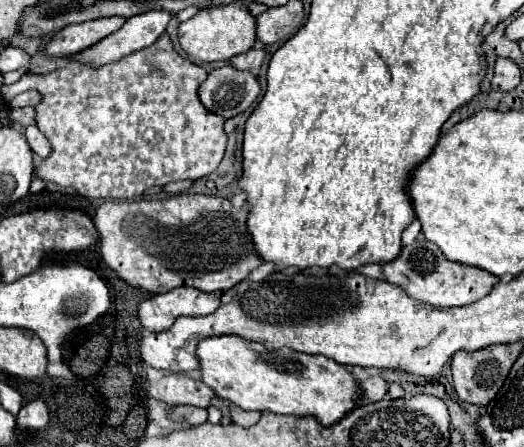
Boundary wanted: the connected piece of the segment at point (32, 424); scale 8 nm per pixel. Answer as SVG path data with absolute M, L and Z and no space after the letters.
M34 400L26 406L22 406L22 410L16 416L18 428L44 428L48 424L48 408L42 400Z

